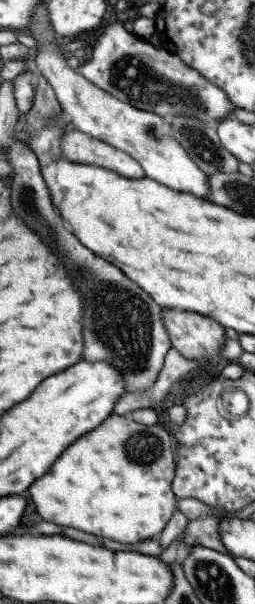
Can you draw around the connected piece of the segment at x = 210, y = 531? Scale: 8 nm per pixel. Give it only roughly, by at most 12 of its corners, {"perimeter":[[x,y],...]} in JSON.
{"perimeter":[[218,516],[188,519],[180,540],[228,554],[217,531]]}

